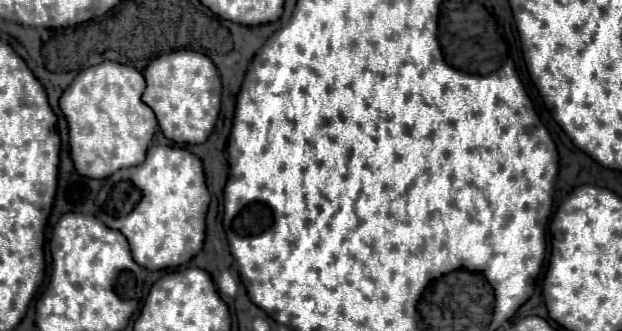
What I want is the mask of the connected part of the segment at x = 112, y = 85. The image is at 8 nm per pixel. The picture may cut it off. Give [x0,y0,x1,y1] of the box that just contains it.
[60,61,156,179]

